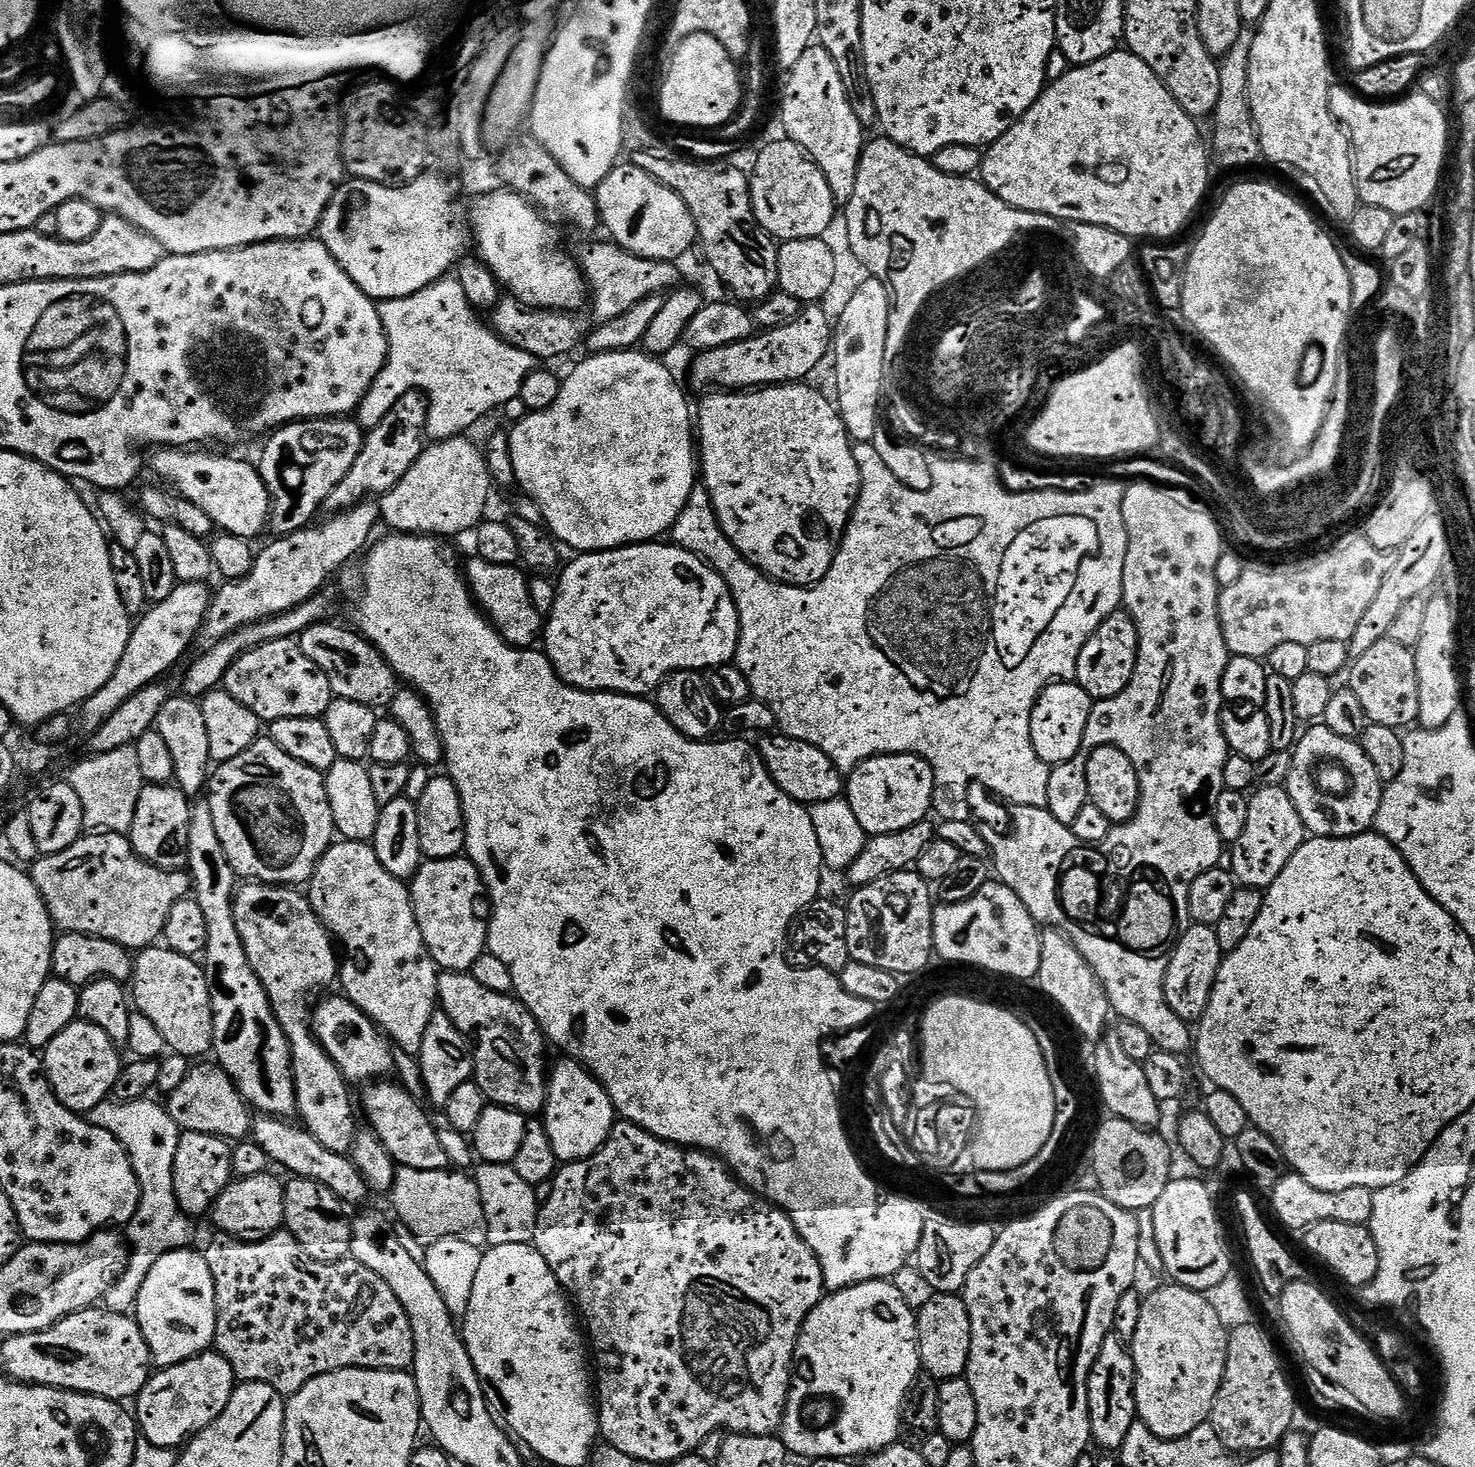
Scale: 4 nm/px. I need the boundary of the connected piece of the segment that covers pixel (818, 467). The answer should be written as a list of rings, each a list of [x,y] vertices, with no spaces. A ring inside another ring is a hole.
[[[797,382],[795,384],[777,384],[767,388],[757,388],[755,390],[716,390],[711,394],[708,394],[713,394],[713,396],[708,396],[701,402],[700,412],[698,408],[698,460],[702,465],[702,484],[703,487],[708,489],[708,493],[712,499],[712,505],[716,511],[716,517],[722,526],[722,530],[726,534],[726,538],[730,538],[732,545],[735,546],[739,552],[741,552],[741,554],[743,554],[744,557],[746,557],[746,559],[749,560],[756,569],[758,569],[759,572],[763,572],[766,576],[771,576],[773,580],[778,580],[782,584],[795,584],[797,586],[814,586],[820,580],[824,580],[826,578],[826,574],[832,568],[832,563],[836,557],[837,545],[835,543],[831,544],[831,542],[824,536],[811,536],[811,534],[808,533],[808,519],[810,519],[811,516],[817,516],[817,518],[820,519],[826,527],[843,530],[848,527],[848,524],[852,520],[852,511],[855,510],[856,499],[860,496],[860,470],[858,468],[858,462],[856,462],[854,458],[854,450],[852,449],[853,441],[849,439],[847,428],[844,425],[839,407],[837,407],[831,399],[828,401],[818,389],[811,388],[810,385],[811,383],[808,382]]]

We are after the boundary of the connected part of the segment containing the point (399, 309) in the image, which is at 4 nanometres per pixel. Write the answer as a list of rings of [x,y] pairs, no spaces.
[[[459,279],[436,280],[413,296],[383,301],[379,309],[388,339],[388,361],[360,403],[358,423],[365,430],[378,426],[378,422],[394,410],[394,404],[400,398],[411,392],[422,392],[428,398],[427,439],[432,442],[453,440],[456,436],[468,434],[483,416],[490,415],[495,408],[503,409],[511,400],[517,399],[526,380],[537,371],[536,357],[507,344],[485,321],[484,325],[479,320],[481,317],[466,298],[466,290],[462,290]]]

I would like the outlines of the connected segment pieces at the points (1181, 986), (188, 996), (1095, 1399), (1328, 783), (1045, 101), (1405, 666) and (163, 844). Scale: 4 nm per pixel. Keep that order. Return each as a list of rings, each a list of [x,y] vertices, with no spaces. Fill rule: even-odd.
[[[1192,924],[1176,941],[1172,956],[1168,960],[1168,969],[1164,979],[1166,1002],[1178,1018],[1185,1022],[1199,1021],[1210,1002],[1214,990],[1216,975],[1220,969],[1222,953],[1218,946],[1218,934],[1211,924]]]
[[[149,946],[135,953],[132,962],[132,978],[130,981],[130,1000],[135,1011],[146,1014],[150,1022],[162,1033],[164,1047],[169,1053],[189,1058],[204,1058],[212,1052],[214,1042],[214,1010],[210,1002],[210,986],[204,973],[203,963],[199,959],[178,954],[167,946]]]
[[[1115,1330],[1109,1332],[1098,1350],[1098,1358],[1094,1358],[1094,1366],[1090,1370],[1090,1378],[1086,1386],[1086,1398],[1088,1399],[1088,1417],[1092,1431],[1091,1443],[1095,1447],[1097,1444],[1098,1447],[1104,1448],[1100,1450],[1121,1449],[1123,1443],[1126,1442],[1130,1428],[1138,1420],[1136,1415],[1136,1367],[1129,1341],[1123,1340]]]
[[[1323,722],[1313,723],[1309,728],[1312,729],[1309,732],[1307,729],[1297,739],[1296,747],[1292,752],[1292,765],[1286,785],[1290,798],[1302,818],[1305,829],[1312,836],[1330,838],[1360,836],[1376,823],[1378,806],[1385,789],[1385,785],[1378,778],[1378,770],[1374,770],[1370,758],[1366,758],[1366,754],[1355,739],[1339,736]]]
[[[1127,50],[1111,52],[1106,58],[1098,58],[1098,62],[1081,64],[1069,67],[1068,73],[1062,78],[1051,81],[1045,87],[1044,93],[1037,98],[1034,106],[1030,106],[1027,114],[1006,130],[1002,138],[998,138],[983,153],[983,164],[979,168],[982,183],[991,192],[995,192],[1002,202],[1014,206],[1018,210],[1027,212],[1041,212],[1047,216],[1062,219],[1073,219],[1076,222],[1093,224],[1094,226],[1106,226],[1110,230],[1118,230],[1118,234],[1126,234],[1133,238],[1139,236],[1153,236],[1153,241],[1164,242],[1167,236],[1176,236],[1188,224],[1188,219],[1196,212],[1196,207],[1204,200],[1208,192],[1208,164],[1210,166],[1210,152],[1204,149],[1204,140],[1196,129],[1197,121],[1170,94],[1170,90],[1158,78],[1158,74],[1142,58],[1135,56]]]
[[[1391,638],[1374,642],[1374,646],[1366,650],[1366,654],[1351,661],[1347,676],[1347,687],[1352,688],[1354,694],[1358,694],[1358,699],[1362,701],[1362,710],[1366,710],[1369,724],[1408,730],[1419,721],[1418,670],[1413,649],[1402,646]]]
[[[145,783],[138,798],[138,810],[134,810],[134,822],[130,833],[132,849],[146,862],[159,868],[183,869],[188,862],[191,809],[189,797],[171,783]]]

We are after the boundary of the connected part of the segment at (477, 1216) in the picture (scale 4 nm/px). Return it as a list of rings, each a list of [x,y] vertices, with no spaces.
[[[397,1167],[390,1193],[395,1219],[423,1242],[458,1238],[477,1246],[487,1238],[486,1214],[478,1186],[471,1175],[459,1170],[414,1170]]]

